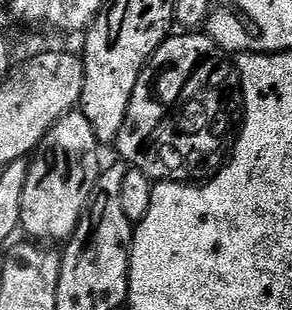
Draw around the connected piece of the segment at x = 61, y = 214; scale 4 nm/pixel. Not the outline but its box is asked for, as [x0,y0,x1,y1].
[20,109,102,241]

